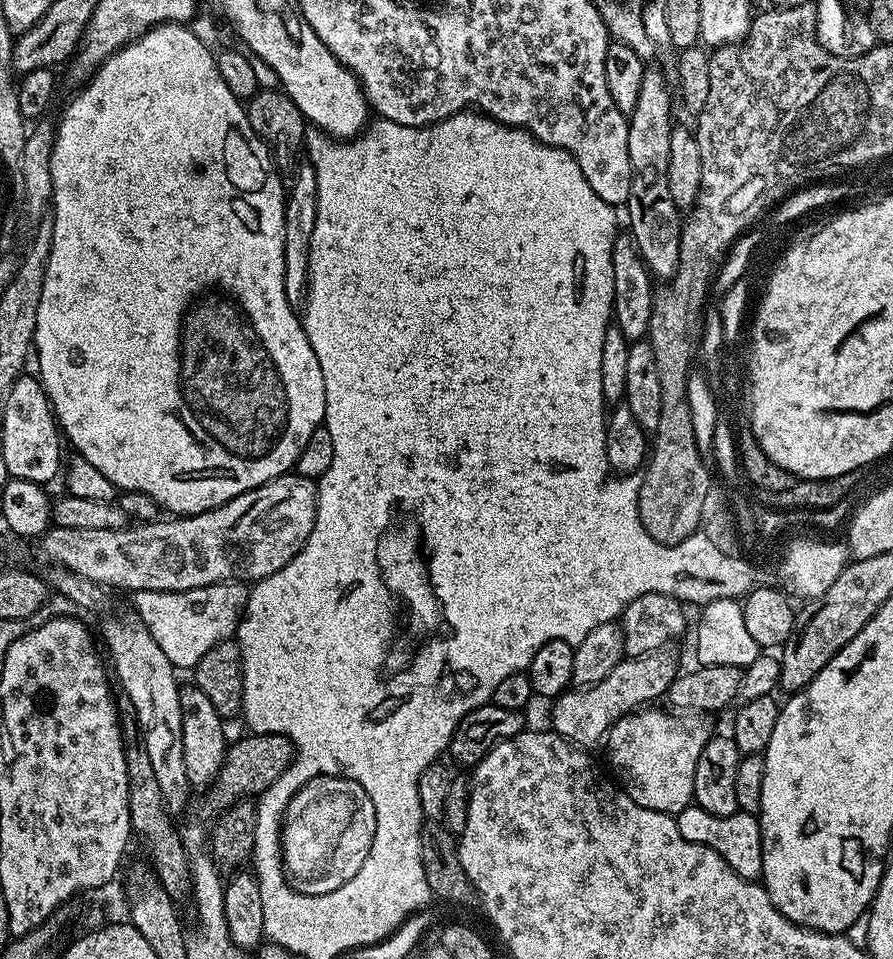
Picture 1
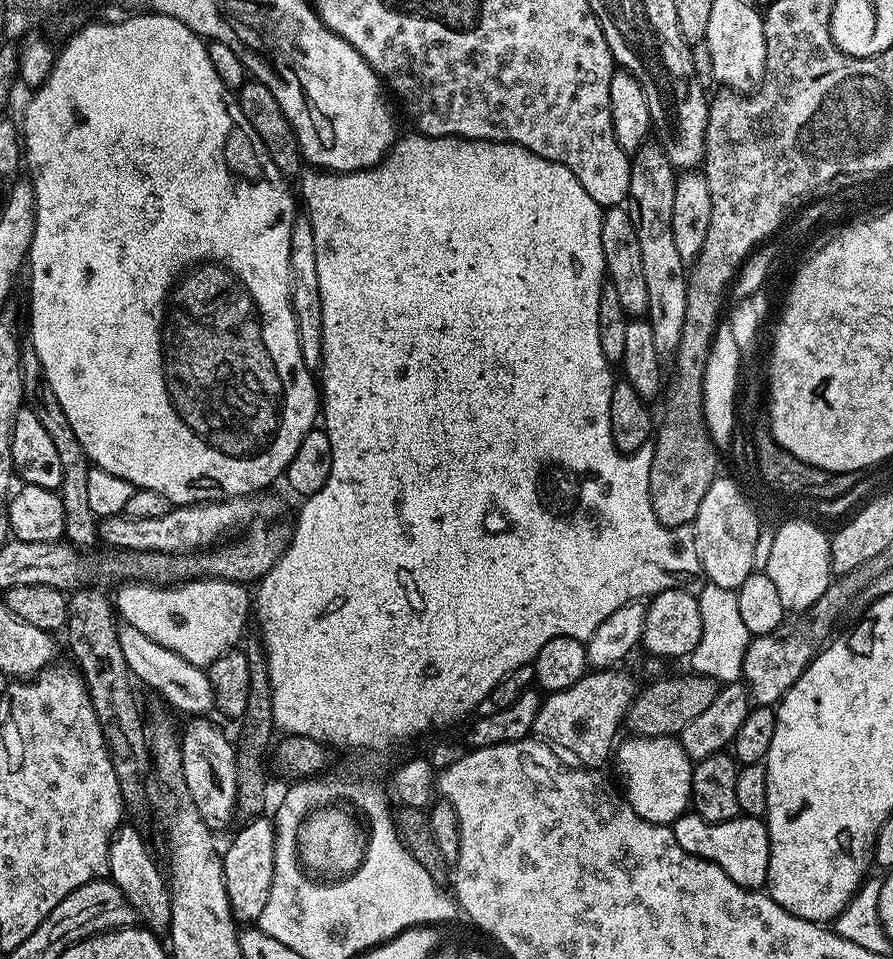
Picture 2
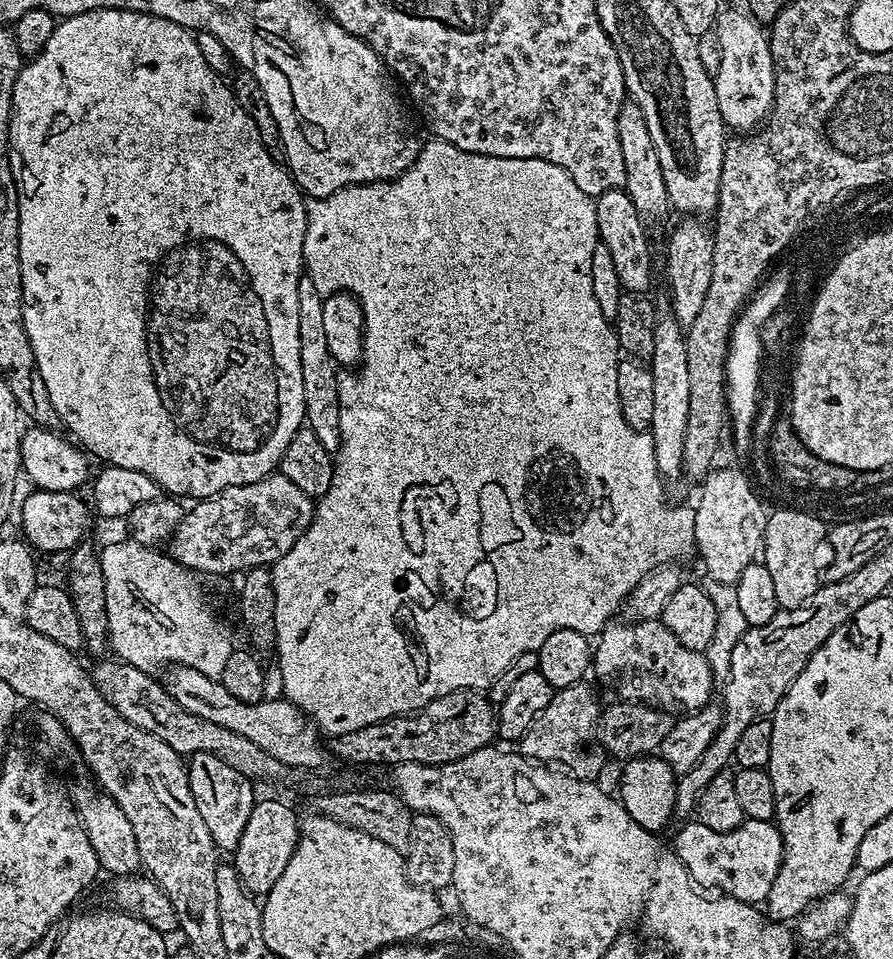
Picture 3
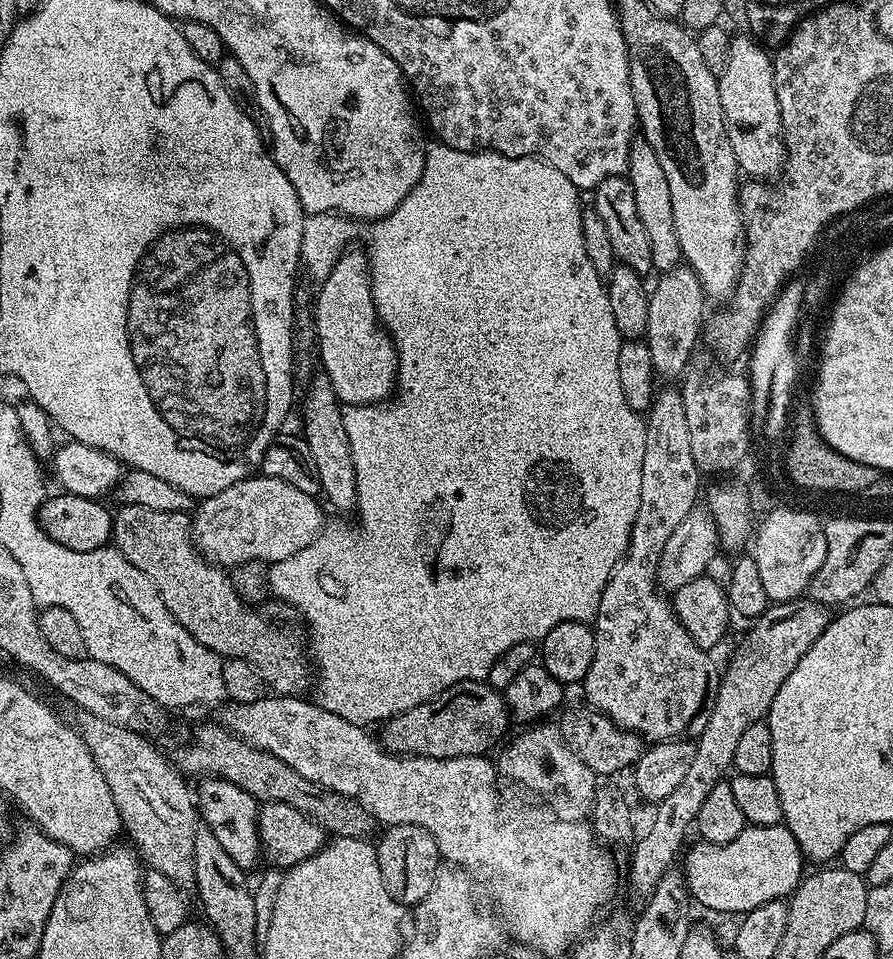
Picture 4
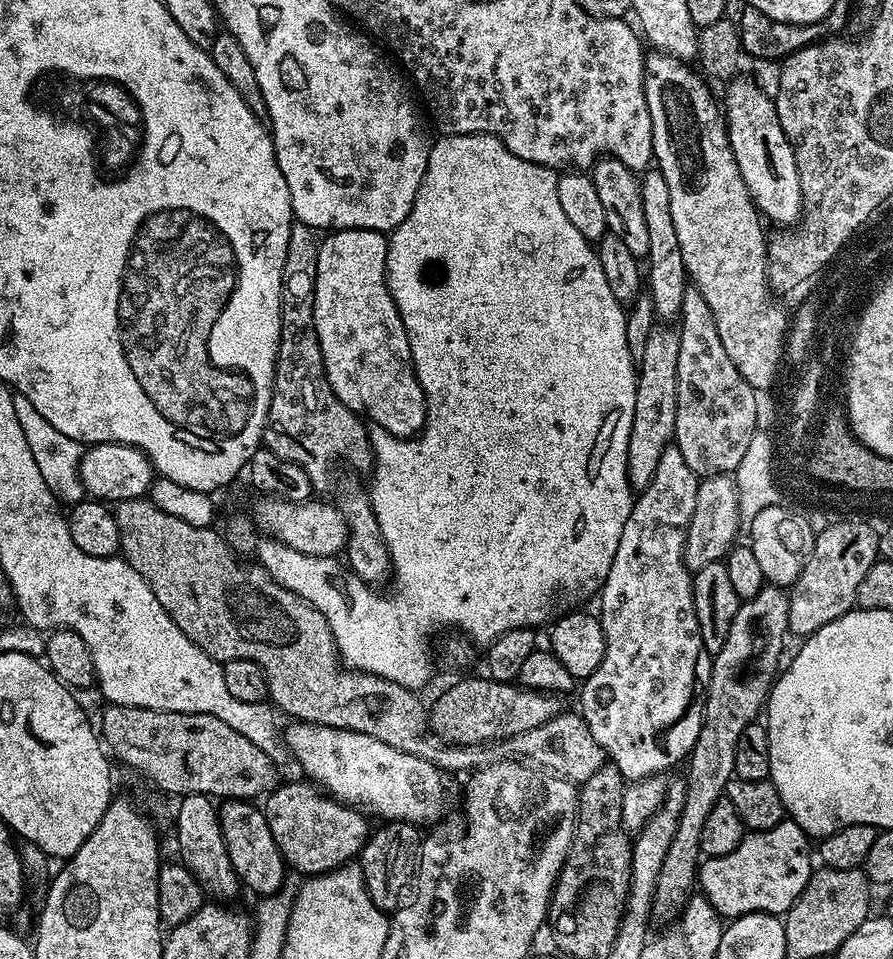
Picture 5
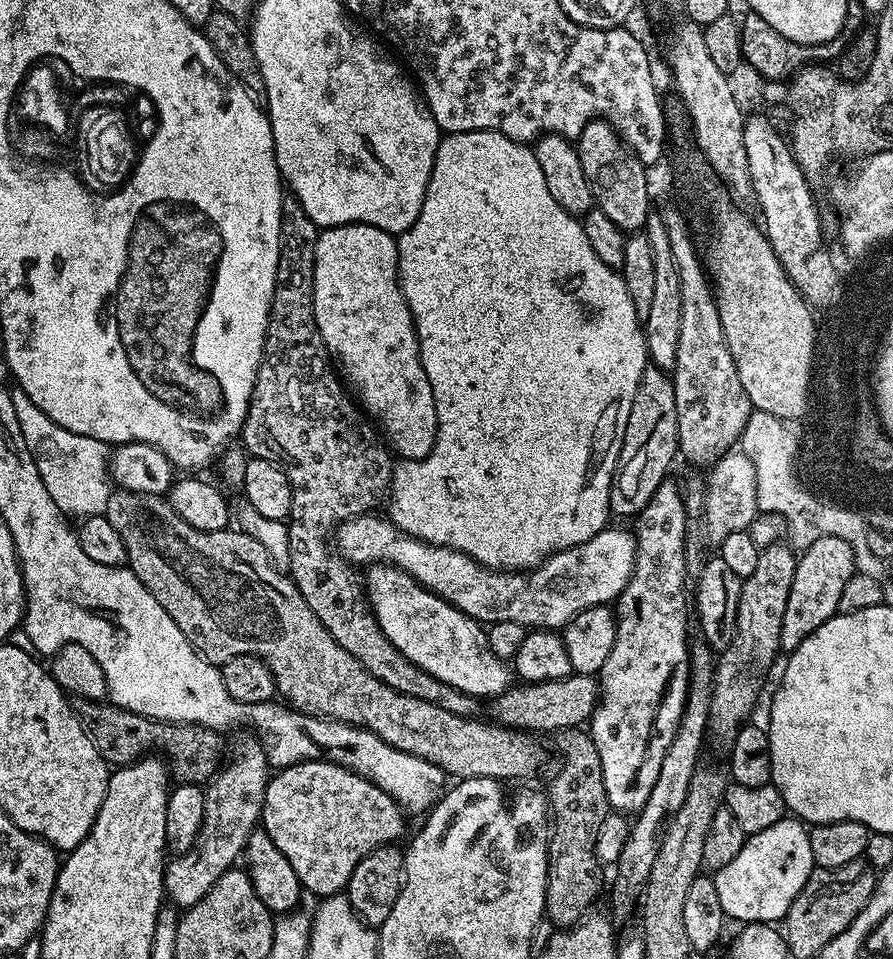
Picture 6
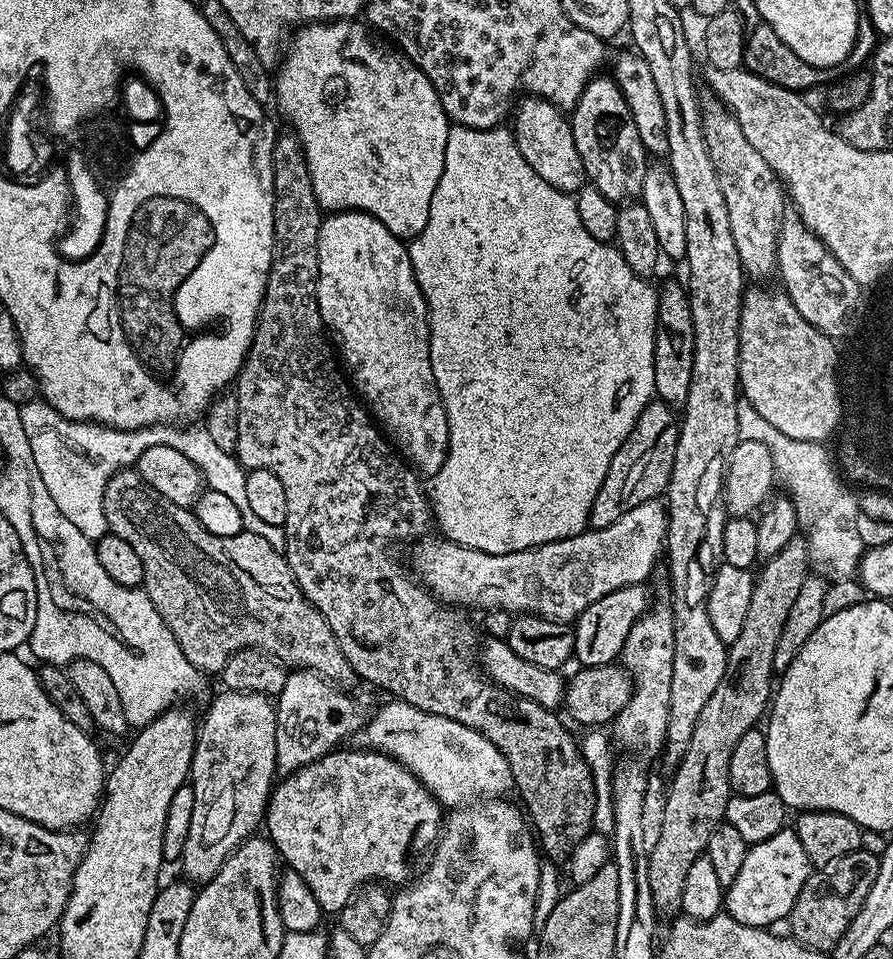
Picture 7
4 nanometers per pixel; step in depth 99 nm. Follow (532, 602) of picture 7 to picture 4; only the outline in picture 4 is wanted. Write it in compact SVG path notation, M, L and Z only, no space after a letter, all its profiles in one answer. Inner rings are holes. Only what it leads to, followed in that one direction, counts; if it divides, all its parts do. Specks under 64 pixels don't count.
M253 474L195 505L192 539L204 559L228 570L251 560L285 560L298 550L306 550L318 538L326 523L319 503L316 496L302 494L290 482Z

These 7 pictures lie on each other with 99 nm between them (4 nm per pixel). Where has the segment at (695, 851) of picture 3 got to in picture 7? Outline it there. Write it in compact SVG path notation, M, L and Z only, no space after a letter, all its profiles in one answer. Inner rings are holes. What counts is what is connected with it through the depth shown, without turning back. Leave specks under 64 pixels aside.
M784 827L774 838L749 847L738 878L727 885L724 908L727 915L751 928L771 929L780 919L791 917L792 907L810 875L810 865L798 834L791 827Z

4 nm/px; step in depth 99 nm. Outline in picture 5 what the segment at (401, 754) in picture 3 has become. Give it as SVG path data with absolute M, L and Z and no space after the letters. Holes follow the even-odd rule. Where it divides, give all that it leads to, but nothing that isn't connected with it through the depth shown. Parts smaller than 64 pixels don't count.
M460 680L452 684L430 708L430 728L445 744L491 745L526 734L562 711L561 697L554 692L535 692L519 683L500 684L497 680Z

